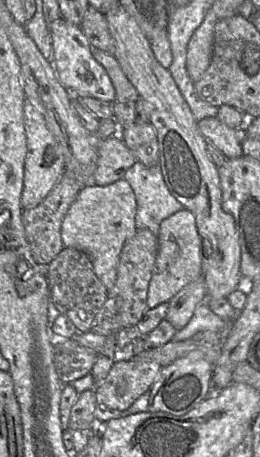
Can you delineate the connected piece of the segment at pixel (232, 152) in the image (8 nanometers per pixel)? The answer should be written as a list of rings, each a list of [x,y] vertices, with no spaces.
[[[217,117],[204,118],[199,120],[197,125],[207,143],[213,144],[227,159],[234,159],[243,155],[242,130],[228,127]]]

